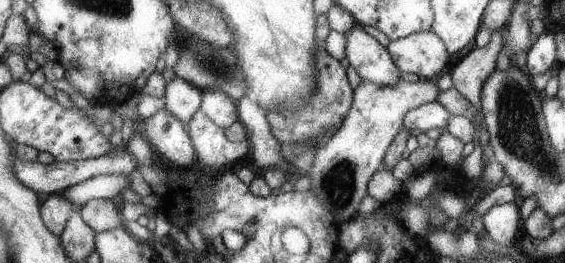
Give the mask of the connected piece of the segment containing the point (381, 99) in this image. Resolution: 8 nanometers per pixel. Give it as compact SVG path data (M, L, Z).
M400 79L400 83L392 87L380 87L362 80L353 90L353 107L335 136L324 147L316 148L312 169L307 174L311 179L310 191L318 195L338 225L358 215L358 207L368 195L368 181L384 167L386 153L401 132L406 113L422 103L432 103L438 89L430 80L409 83Z

